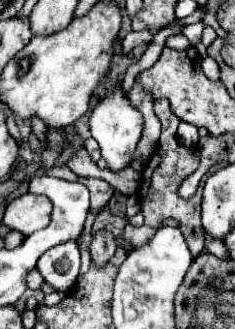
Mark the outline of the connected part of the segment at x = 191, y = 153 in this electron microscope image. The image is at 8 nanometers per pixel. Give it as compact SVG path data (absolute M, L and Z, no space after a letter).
M162 98L154 102L154 112L162 122L162 136L158 140L156 152L150 156L148 164L142 170L142 186L140 186L140 206L144 214L146 226L158 228L160 220L164 218L176 218L180 222L180 230L188 242L188 248L194 256L198 256L204 250L204 228L202 228L202 216L200 216L200 202L202 202L202 190L198 190L192 198L182 198L178 194L180 184L198 168L200 154L198 148L186 148L178 142L176 130L180 124L180 118L172 112L170 104Z

